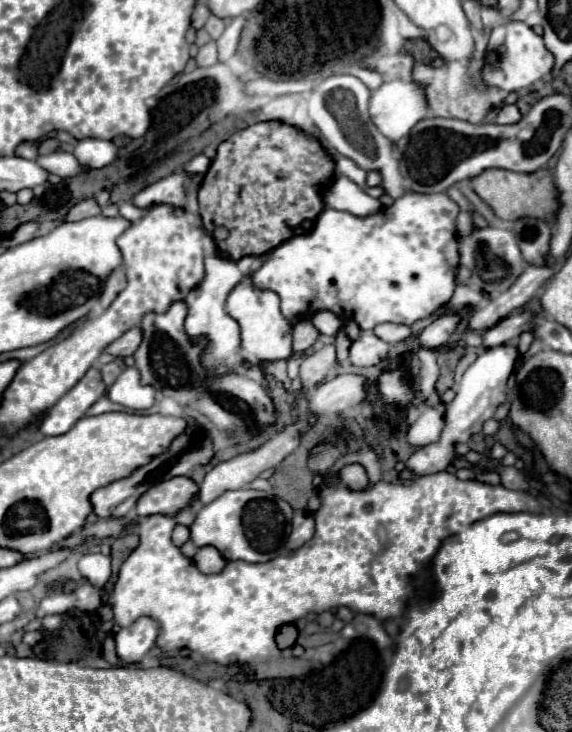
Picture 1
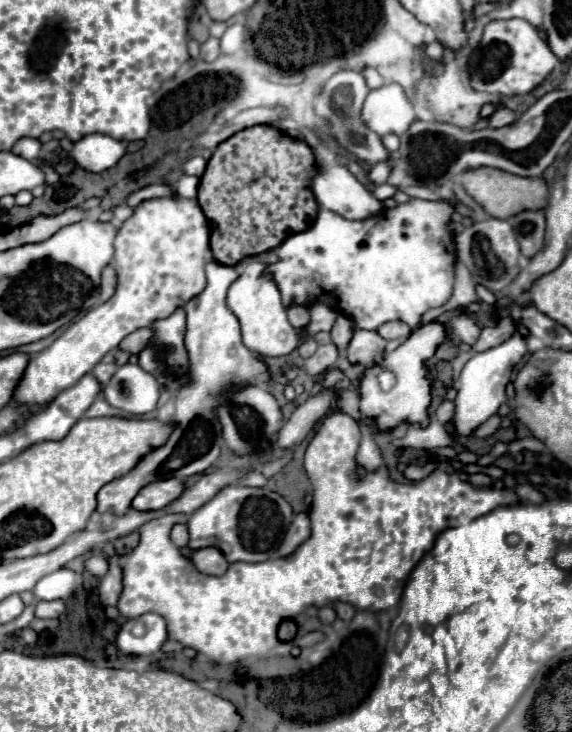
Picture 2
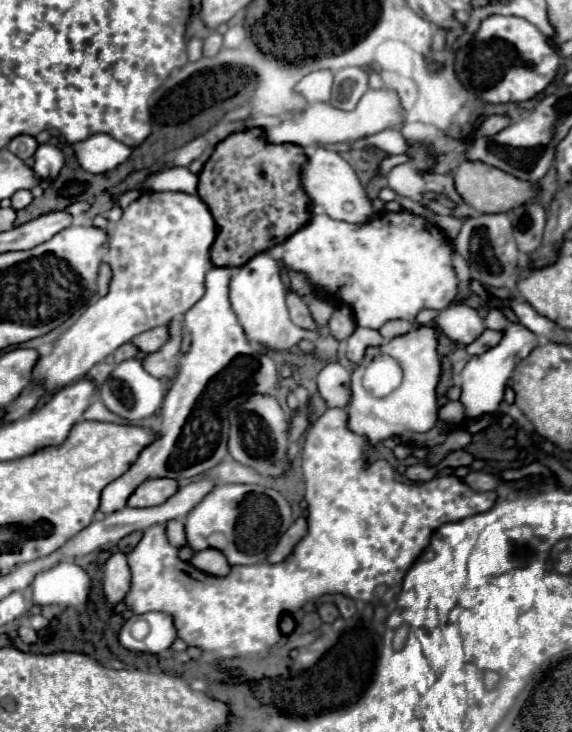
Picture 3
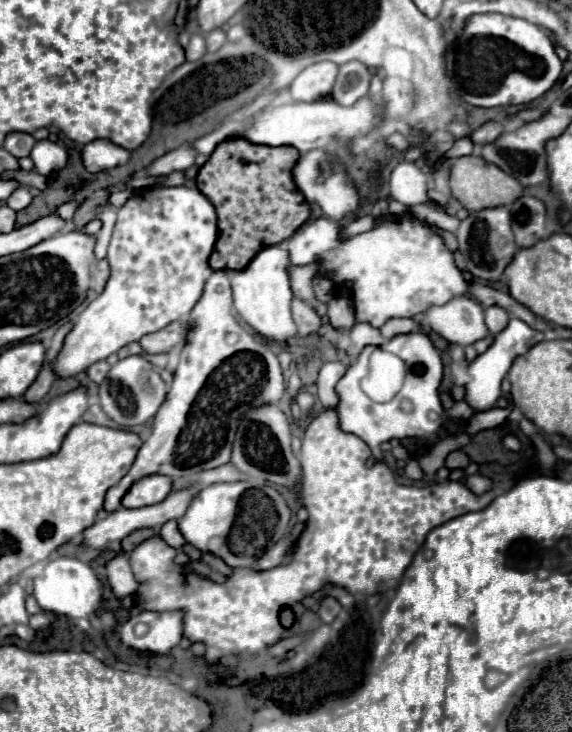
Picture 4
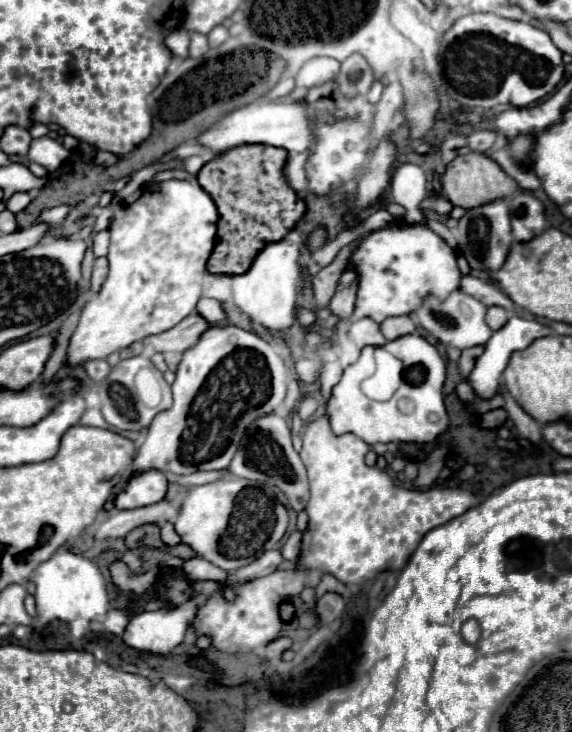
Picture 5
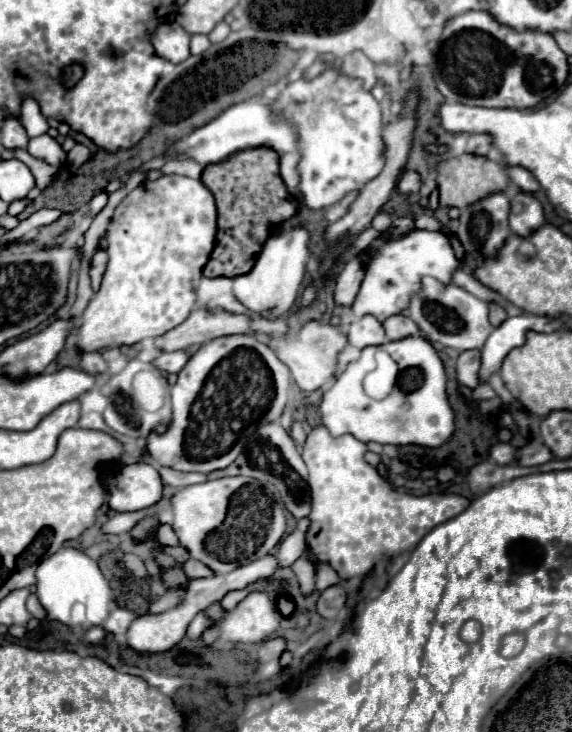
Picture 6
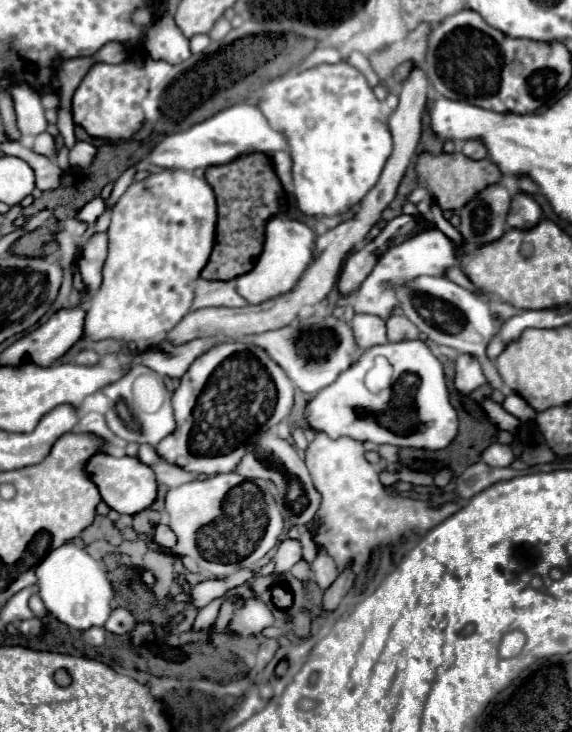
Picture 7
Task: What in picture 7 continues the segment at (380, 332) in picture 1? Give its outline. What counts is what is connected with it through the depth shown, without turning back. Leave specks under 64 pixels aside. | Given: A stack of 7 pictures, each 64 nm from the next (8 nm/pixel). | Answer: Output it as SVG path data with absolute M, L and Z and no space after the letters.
M402 314L390 316L386 320L386 328L388 328L388 342L402 342L402 340L412 340L420 336L418 328Z

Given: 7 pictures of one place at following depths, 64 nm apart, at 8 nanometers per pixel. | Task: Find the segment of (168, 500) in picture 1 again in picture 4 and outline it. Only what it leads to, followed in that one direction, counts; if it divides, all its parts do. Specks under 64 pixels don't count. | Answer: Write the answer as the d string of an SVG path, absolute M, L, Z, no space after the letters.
M154 474L150 478L138 480L122 500L122 506L126 508L142 508L162 502L172 490L172 480L160 474Z

